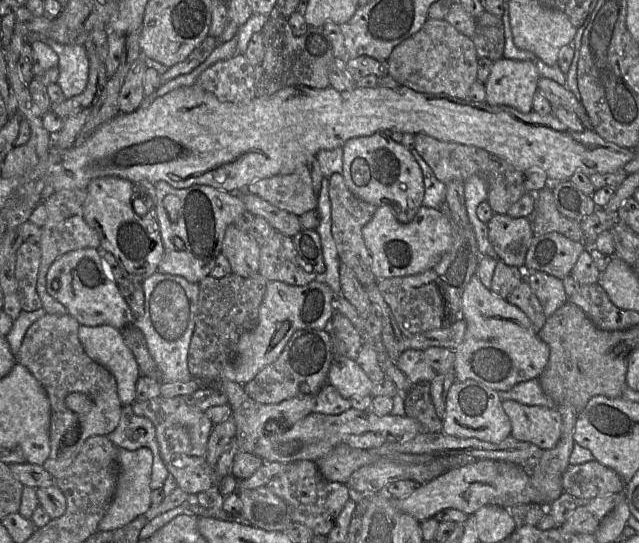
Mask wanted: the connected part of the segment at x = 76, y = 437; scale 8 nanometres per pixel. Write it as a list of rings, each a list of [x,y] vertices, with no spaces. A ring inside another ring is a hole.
[[[45,314],[27,330],[18,354],[18,364],[25,366],[42,384],[50,402],[50,452],[43,467],[53,478],[66,469],[91,436],[106,436],[119,423],[122,404],[117,382],[104,366],[91,359],[79,340],[79,322],[69,314]],[[72,392],[85,394],[91,401],[88,412],[67,408],[65,398]]]

